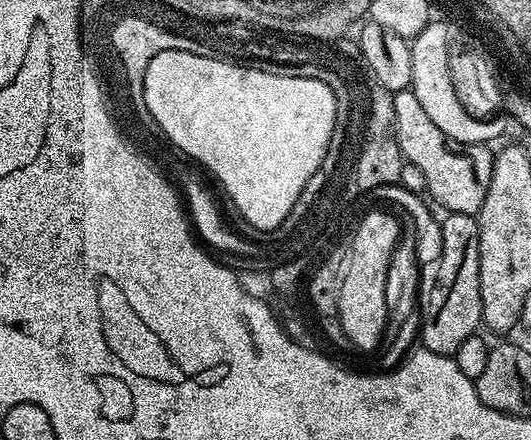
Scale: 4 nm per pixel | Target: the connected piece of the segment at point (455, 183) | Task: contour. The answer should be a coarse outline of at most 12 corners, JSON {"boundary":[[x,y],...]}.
{"boundary":[[412,90],[391,96],[398,145],[448,213],[476,215],[493,152],[456,143]]}

